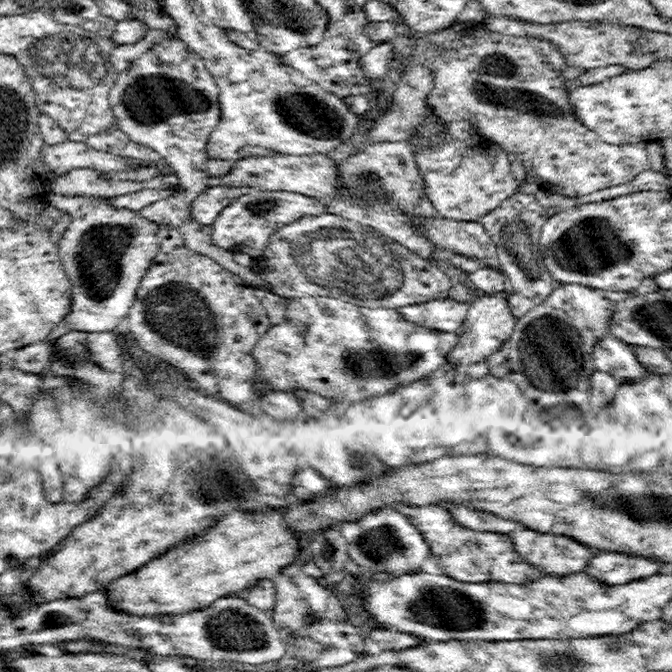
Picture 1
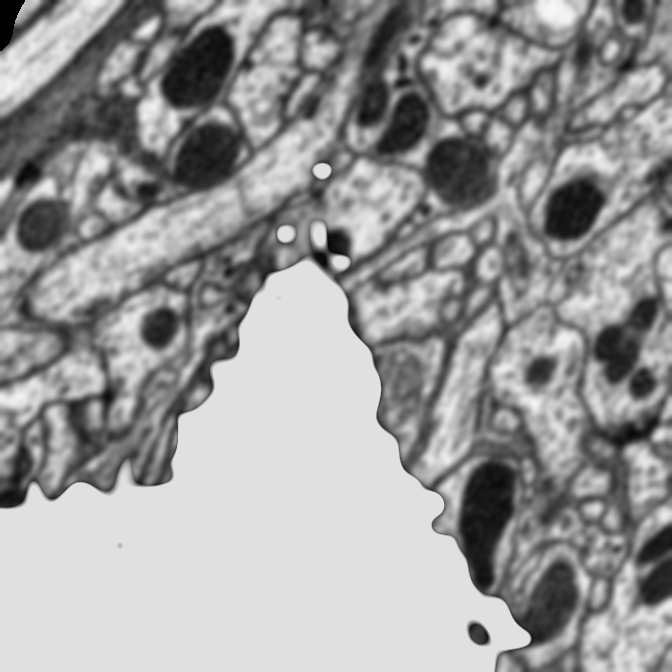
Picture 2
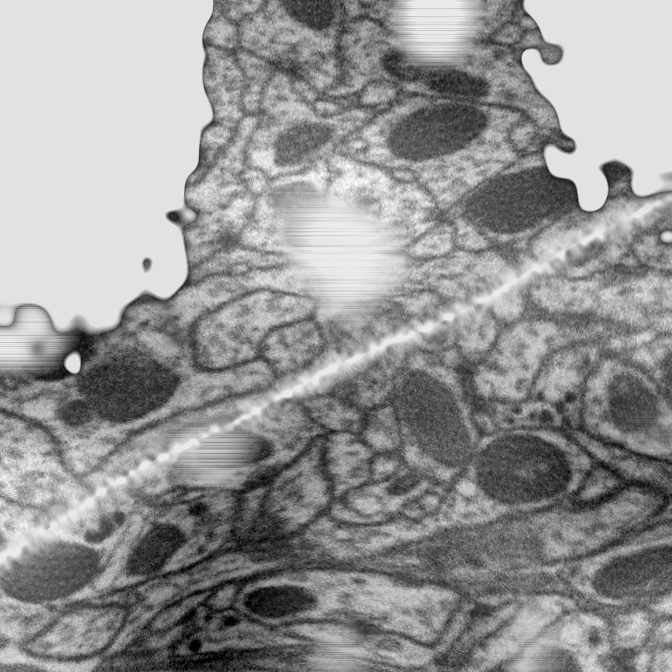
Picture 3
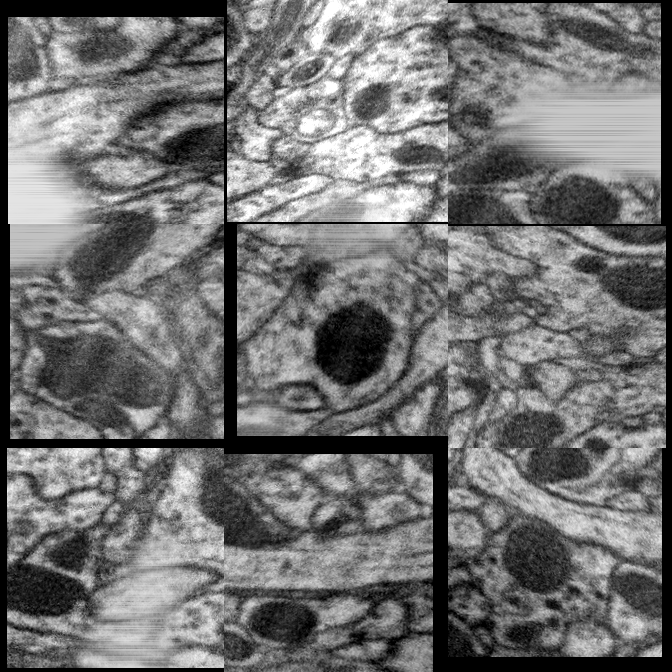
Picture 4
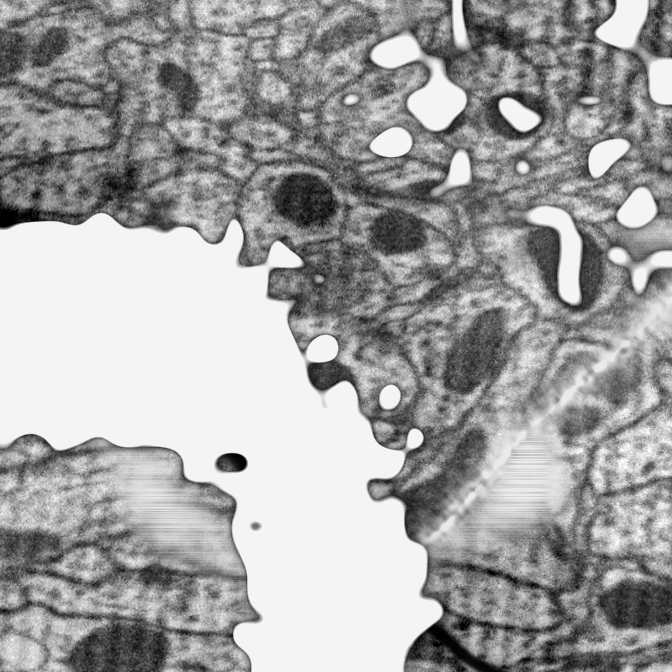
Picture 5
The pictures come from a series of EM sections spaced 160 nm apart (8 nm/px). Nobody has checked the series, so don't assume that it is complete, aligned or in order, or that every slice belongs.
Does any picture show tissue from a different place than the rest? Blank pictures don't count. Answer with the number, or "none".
none

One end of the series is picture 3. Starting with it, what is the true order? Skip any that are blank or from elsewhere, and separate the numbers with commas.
3, 4, 5, 1, 2

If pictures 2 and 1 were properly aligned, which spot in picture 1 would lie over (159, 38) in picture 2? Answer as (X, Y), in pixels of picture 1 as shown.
(442, 659)

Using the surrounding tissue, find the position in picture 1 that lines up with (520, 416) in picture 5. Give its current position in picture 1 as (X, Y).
(142, 382)

